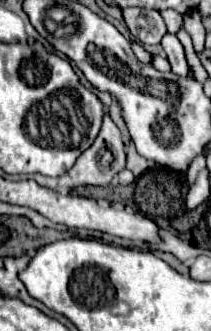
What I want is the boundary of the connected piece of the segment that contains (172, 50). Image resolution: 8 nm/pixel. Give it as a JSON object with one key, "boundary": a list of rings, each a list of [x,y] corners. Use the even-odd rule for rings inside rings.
{"boundary":[[[167,33],[167,35],[161,39],[161,47],[163,47],[165,53],[167,53],[167,59],[169,59],[169,63],[171,63],[171,71],[177,73],[179,77],[185,77],[185,75],[189,73],[189,67],[187,67],[187,61],[185,61],[183,45],[181,45],[181,41],[177,39],[177,35]]]}

